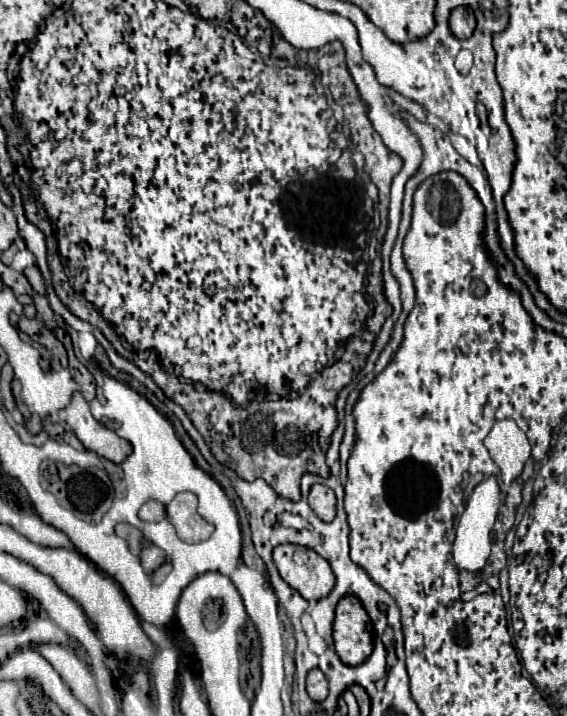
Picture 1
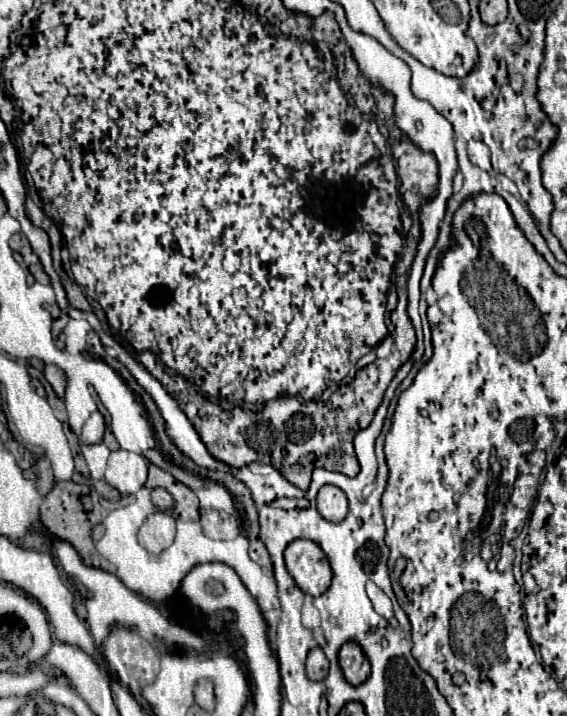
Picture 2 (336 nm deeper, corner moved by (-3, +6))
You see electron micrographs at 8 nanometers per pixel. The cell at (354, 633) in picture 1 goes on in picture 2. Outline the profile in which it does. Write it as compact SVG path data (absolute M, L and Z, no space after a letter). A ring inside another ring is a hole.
M346 642L340 648L340 668L350 684L362 684L370 674L370 662L358 642Z

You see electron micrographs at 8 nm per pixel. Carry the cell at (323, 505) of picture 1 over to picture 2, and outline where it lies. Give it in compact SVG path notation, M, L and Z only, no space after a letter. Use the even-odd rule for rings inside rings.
M322 486L316 496L316 502L318 512L330 522L340 522L348 512L348 500L344 492L336 486Z

